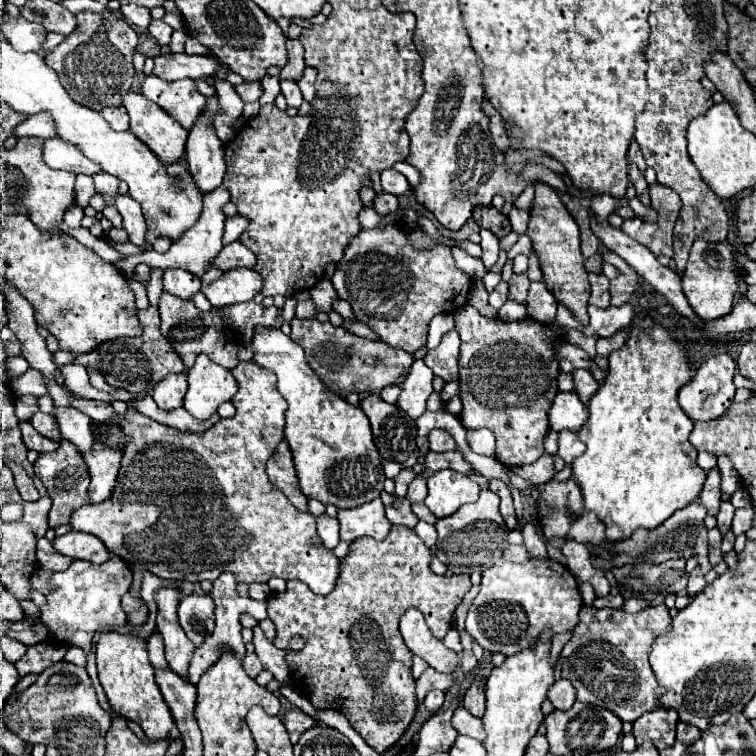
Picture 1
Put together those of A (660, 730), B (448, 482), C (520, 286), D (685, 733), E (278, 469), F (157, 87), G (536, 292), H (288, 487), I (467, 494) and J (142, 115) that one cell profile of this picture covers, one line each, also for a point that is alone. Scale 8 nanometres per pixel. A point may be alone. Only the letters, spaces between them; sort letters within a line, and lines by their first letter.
A
B I
C
D
E H
F
G
J

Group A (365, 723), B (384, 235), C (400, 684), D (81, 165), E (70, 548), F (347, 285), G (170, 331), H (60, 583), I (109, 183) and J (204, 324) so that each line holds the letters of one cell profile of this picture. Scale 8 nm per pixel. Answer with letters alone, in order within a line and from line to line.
A C
B F
D
E
G J
H
I

